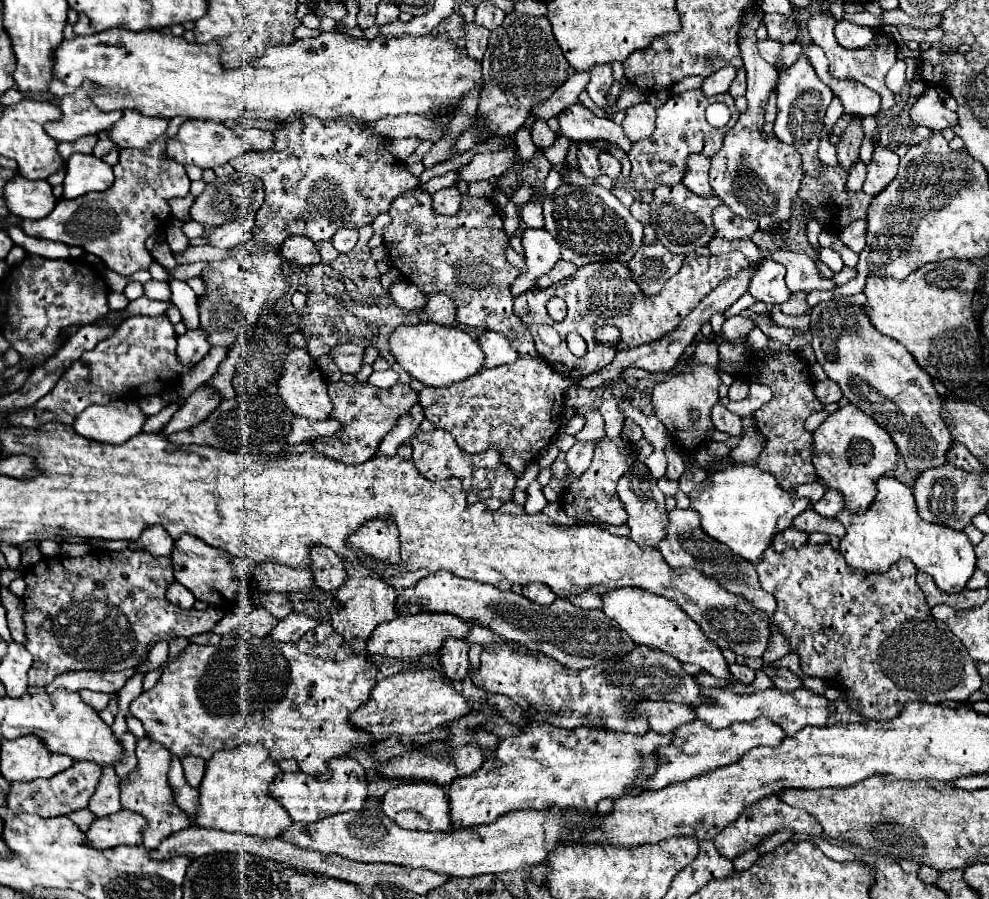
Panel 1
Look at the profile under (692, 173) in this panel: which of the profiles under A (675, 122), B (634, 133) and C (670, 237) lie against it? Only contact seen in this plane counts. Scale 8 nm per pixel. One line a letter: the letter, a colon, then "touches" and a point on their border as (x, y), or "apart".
A: touches (687, 158)
B: apart
C: touches (695, 192)

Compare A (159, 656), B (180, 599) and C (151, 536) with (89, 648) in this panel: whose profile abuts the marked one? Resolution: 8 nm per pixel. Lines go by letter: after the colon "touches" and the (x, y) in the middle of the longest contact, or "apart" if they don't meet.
A: touches (150, 651)
B: touches (172, 602)
C: touches (148, 552)

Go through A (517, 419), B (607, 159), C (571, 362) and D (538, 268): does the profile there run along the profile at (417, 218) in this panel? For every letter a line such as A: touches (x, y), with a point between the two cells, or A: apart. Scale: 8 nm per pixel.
A: touches (529, 356)
B: apart
C: touches (525, 326)
D: touches (511, 286)

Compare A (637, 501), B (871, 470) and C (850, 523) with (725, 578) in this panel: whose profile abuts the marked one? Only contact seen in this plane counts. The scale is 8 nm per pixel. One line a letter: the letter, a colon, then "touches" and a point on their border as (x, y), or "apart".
A: touches (665, 530)
B: apart
C: apart

